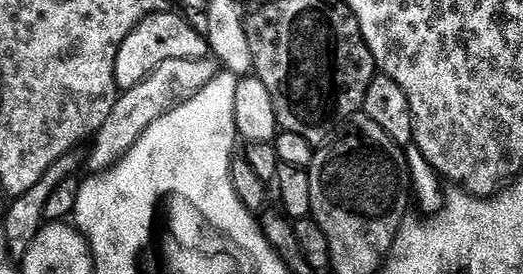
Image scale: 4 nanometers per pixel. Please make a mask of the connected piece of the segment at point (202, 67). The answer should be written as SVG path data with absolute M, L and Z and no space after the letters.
M204 57L202 59L170 59L165 61L148 79L122 92L116 98L109 117L105 117L105 125L101 125L99 132L93 137L91 156L85 159L85 163L92 167L92 172L102 173L110 171L124 155L133 149L133 145L157 121L166 111L172 111L180 103L189 101L201 89L209 85L209 81L217 74L217 63L214 58Z

